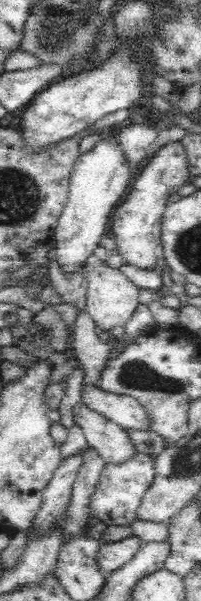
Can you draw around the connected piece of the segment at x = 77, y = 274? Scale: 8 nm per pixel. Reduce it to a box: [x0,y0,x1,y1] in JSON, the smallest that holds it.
[48,258,91,310]

